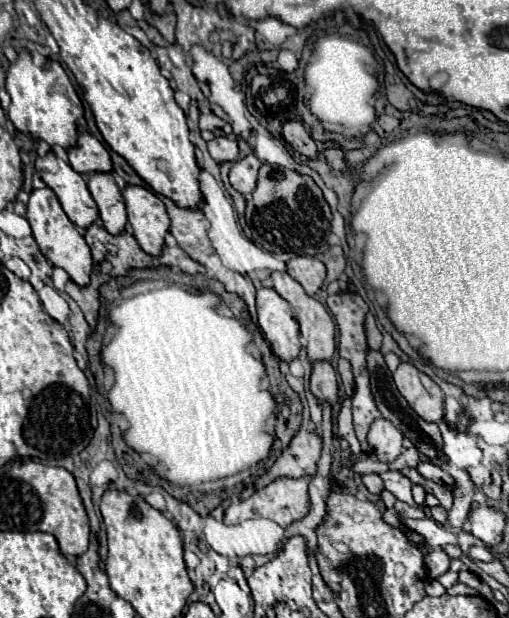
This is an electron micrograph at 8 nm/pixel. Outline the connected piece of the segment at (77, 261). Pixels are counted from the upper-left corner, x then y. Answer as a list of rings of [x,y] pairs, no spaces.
[[[44,187],[44,189],[32,191],[32,195],[28,199],[28,205],[26,205],[26,219],[32,227],[32,235],[38,243],[38,247],[40,247],[42,255],[54,267],[64,269],[76,285],[86,287],[90,283],[90,273],[92,273],[92,255],[88,251],[88,245],[84,243],[84,237],[76,231],[74,223],[62,211],[62,207],[60,207],[52,189]]]

